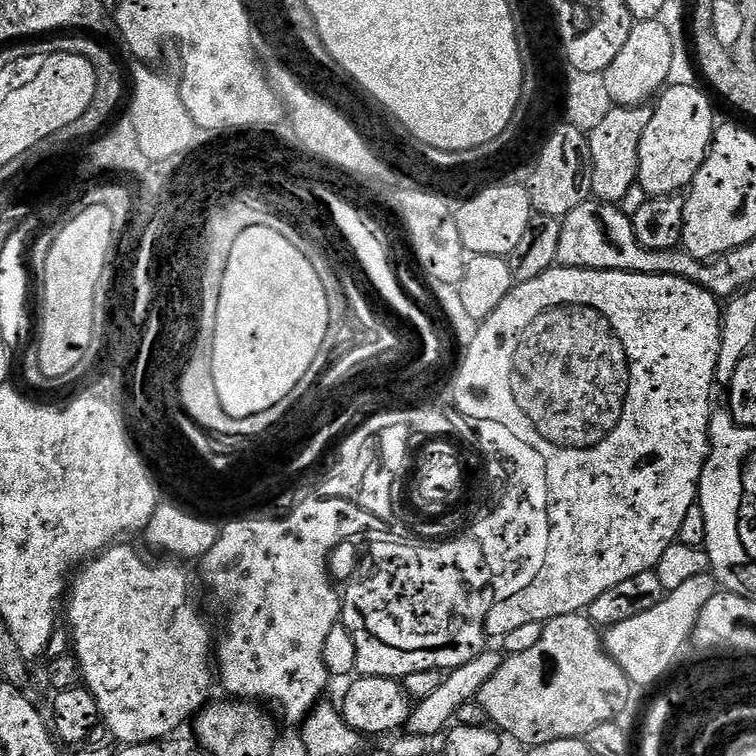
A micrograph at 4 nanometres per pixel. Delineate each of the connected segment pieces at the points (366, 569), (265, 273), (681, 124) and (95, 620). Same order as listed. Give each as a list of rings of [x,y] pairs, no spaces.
[[[380,538],[377,541],[377,544],[365,556],[363,553],[355,574],[351,580],[347,581],[342,592],[342,623],[345,630],[350,634],[350,638],[354,638],[356,672],[360,676],[377,676],[378,678],[403,681],[405,676],[419,671],[456,669],[485,651],[486,633],[484,627],[490,612],[488,609],[489,593],[485,586],[487,577],[485,576],[480,549],[477,548],[476,544],[448,544],[448,548],[400,548],[400,544],[392,544],[387,538]]]
[[[255,224],[253,228],[248,228],[242,234],[238,234],[238,242],[234,242],[234,250],[230,250],[230,258],[222,282],[218,285],[218,292],[220,292],[220,297],[215,297],[214,300],[216,305],[214,327],[216,329],[213,332],[211,329],[210,332],[210,339],[214,342],[212,351],[214,386],[212,388],[218,390],[218,402],[222,402],[222,410],[226,410],[230,418],[250,418],[254,414],[262,414],[270,410],[270,406],[278,406],[278,402],[282,402],[282,398],[286,398],[286,394],[290,394],[290,390],[294,390],[294,386],[298,386],[298,382],[306,378],[306,370],[310,370],[314,358],[318,358],[318,350],[322,350],[322,338],[326,338],[328,325],[326,290],[322,286],[322,278],[318,278],[315,266],[309,262],[306,254],[302,254],[302,250],[298,250],[298,246],[294,246],[282,234],[278,234],[278,230]]]
[[[674,84],[659,93],[650,126],[646,126],[638,150],[638,188],[648,192],[644,194],[649,197],[674,196],[691,185],[708,156],[708,148],[718,127],[712,100],[702,89],[692,84]]]
[[[117,542],[104,549],[95,558],[87,561],[71,577],[70,587],[66,592],[66,612],[68,608],[67,631],[70,633],[70,648],[74,653],[77,662],[80,664],[80,674],[83,687],[94,694],[94,702],[98,702],[100,719],[103,727],[112,731],[112,736],[116,740],[121,740],[121,745],[147,744],[149,742],[160,742],[171,737],[184,723],[191,721],[199,713],[200,709],[209,703],[208,691],[214,684],[214,636],[208,629],[208,624],[204,621],[204,616],[195,608],[188,604],[188,572],[183,563],[172,558],[164,558],[161,564],[151,564],[144,560],[144,556],[136,548],[131,548],[125,542]]]

